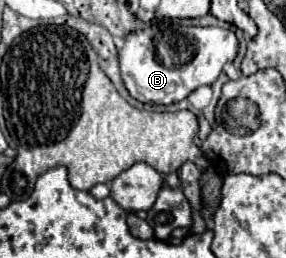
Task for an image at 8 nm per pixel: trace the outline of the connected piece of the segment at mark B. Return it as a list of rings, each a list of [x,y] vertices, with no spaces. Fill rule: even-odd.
[[[156,20],[148,28],[128,34],[118,54],[120,54],[122,80],[132,98],[144,104],[174,104],[184,100],[196,88],[212,84],[220,76],[224,64],[234,60],[236,52],[238,52],[238,38],[228,28],[214,28],[214,26],[198,28],[198,26],[178,24],[176,20]]]

